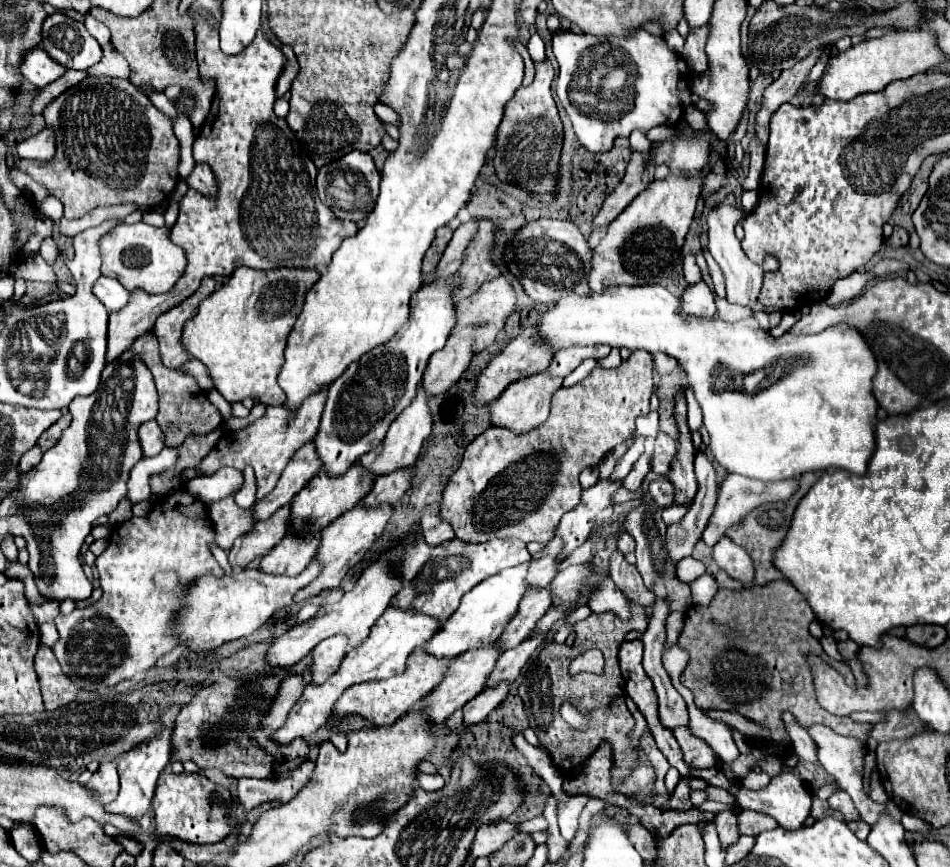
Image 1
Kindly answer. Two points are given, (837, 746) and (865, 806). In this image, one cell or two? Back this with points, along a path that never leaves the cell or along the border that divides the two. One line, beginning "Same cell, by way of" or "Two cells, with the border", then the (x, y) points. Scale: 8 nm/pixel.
Same cell, by way of (862, 806)

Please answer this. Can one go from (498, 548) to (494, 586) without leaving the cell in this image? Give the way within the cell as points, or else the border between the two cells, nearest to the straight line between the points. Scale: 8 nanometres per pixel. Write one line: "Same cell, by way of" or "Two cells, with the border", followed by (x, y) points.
Two cells, with the border (443, 623), (457, 610), (463, 595), (471, 591), (482, 580), (497, 575), (498, 572), (504, 571), (506, 568), (516, 567), (518, 564), (531, 561)

